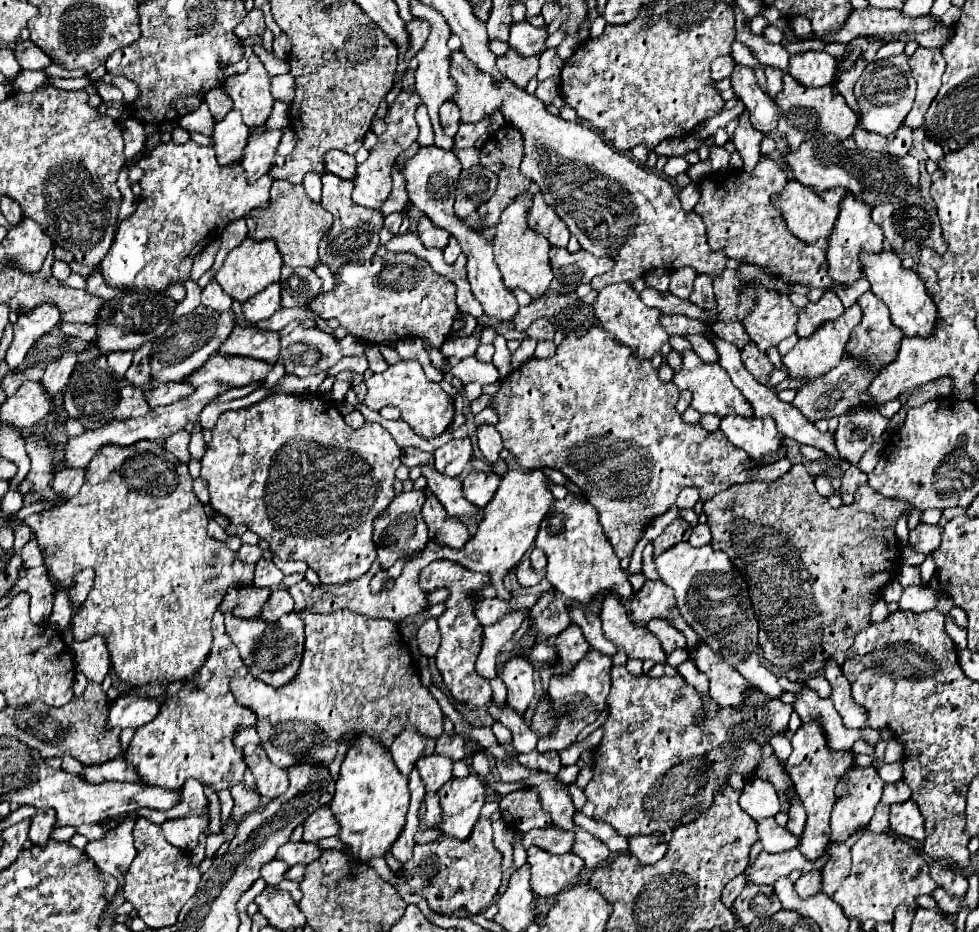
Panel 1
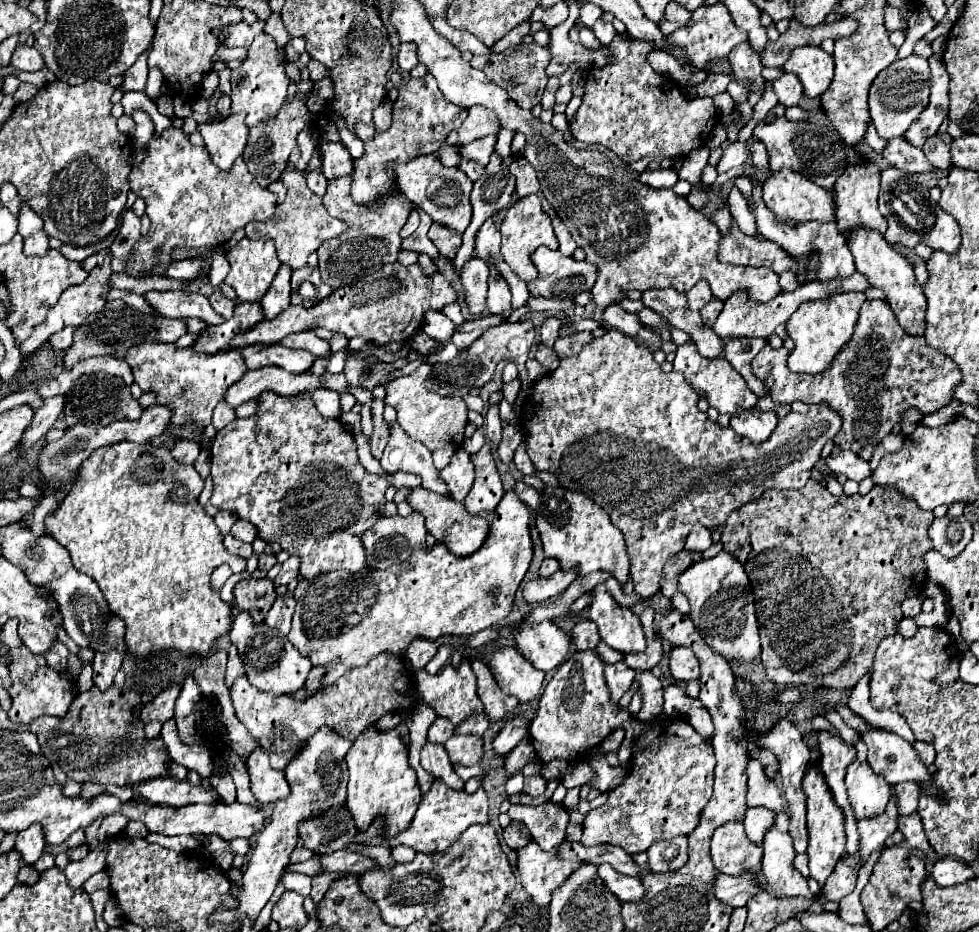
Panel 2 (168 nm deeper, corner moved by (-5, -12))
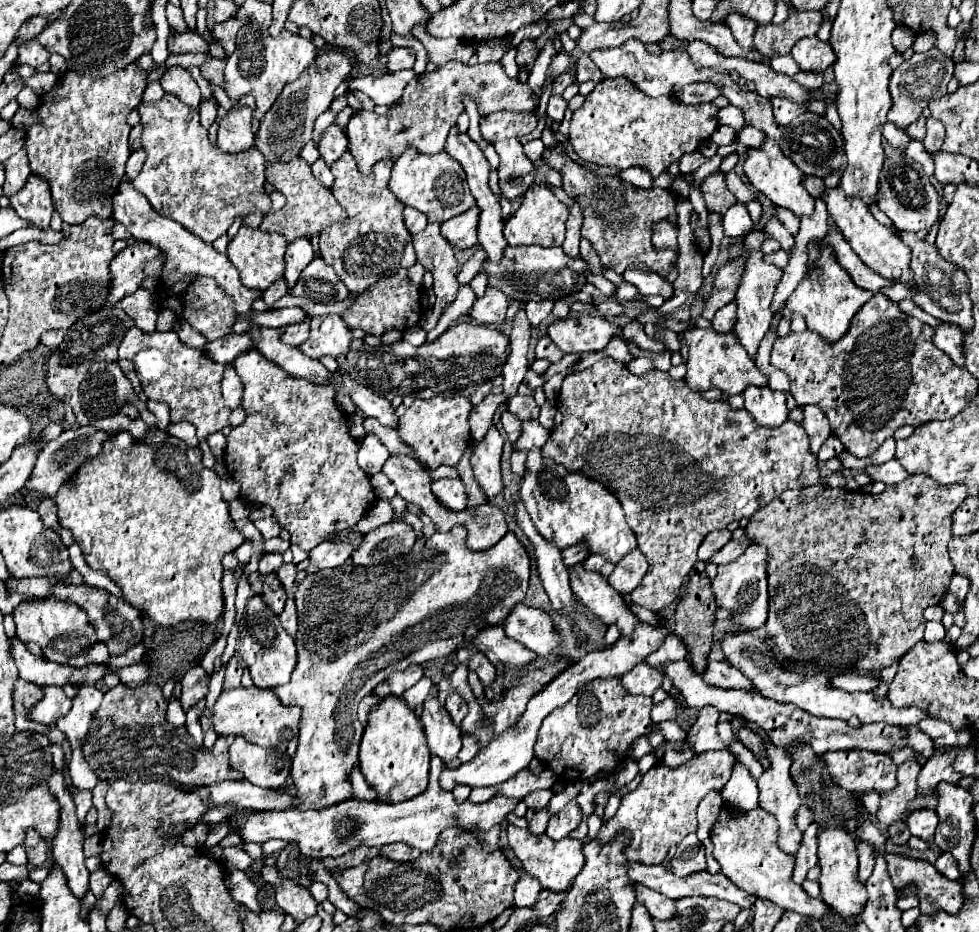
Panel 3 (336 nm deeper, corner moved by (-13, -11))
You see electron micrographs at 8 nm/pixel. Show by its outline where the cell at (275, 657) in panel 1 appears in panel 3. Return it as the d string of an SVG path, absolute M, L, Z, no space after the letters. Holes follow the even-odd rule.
M254 595L248 605L246 613L242 617L242 629L238 637L238 655L248 665L252 679L256 687L280 687L288 683L292 671L296 669L296 643L294 637L290 637L278 621L278 615L268 611L268 607L262 603L260 595Z

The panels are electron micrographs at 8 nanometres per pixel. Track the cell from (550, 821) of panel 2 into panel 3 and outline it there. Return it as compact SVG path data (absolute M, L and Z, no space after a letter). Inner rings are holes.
M572 799L572 801L568 801L568 805L560 813L556 813L556 815L550 817L548 827L546 827L544 833L550 839L562 839L570 831L574 831L580 825L580 821L582 821L582 809L578 807L576 799Z

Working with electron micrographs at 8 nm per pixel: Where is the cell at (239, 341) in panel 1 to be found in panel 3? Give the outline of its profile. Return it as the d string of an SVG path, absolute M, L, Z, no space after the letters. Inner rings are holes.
M322 315L312 317L310 337L304 345L300 345L300 351L310 359L322 359L324 355L338 357L348 351L350 341L350 329L344 325L340 315Z

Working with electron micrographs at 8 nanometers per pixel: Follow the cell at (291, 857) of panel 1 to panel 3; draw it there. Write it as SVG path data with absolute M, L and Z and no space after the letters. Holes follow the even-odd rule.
M396 843L396 845L384 845L380 847L380 857L392 859L392 861L412 861L420 855L420 851L416 851L414 847L408 847L406 843Z

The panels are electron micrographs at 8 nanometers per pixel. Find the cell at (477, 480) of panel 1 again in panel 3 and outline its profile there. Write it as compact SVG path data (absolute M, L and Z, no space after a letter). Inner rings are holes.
M490 427L486 437L478 441L476 451L472 455L474 477L488 501L494 499L498 493L502 493L500 455L502 455L502 435L498 433L496 427Z

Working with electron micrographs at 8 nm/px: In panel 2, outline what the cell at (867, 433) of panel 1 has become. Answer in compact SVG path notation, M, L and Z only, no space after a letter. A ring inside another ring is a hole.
M866 300L862 304L852 340L848 344L844 344L844 348L834 356L832 364L824 372L794 374L788 368L788 356L790 356L790 352L784 346L772 348L770 344L766 344L752 360L752 372L764 380L764 384L770 388L772 400L778 404L780 402L792 404L796 400L802 400L806 404L824 402L832 410L836 410L842 416L842 428L832 438L832 442L838 444L842 450L852 450L854 454L858 454L864 460L870 460L874 446L886 434L890 434L894 424L900 422L902 412L906 412L908 408L916 408L920 414L932 414L932 412L944 408L952 400L954 388L962 382L962 372L958 370L954 360L944 356L942 352L926 346L924 336L908 336L900 328L890 304L884 300Z

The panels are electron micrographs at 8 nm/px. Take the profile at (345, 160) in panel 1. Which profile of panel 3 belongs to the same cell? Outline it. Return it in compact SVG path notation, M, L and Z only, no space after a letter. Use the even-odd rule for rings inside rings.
M334 123L328 127L328 131L322 135L320 143L318 143L318 151L320 157L332 165L336 159L340 159L340 155L344 155L348 151L348 137L344 135L344 131L340 131Z

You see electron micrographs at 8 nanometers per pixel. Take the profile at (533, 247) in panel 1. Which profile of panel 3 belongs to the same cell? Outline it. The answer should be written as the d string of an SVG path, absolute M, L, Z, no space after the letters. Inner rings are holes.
M532 185L522 199L520 209L506 221L504 237L510 247L520 245L540 245L540 247L556 247L564 241L564 223L568 217L568 207L560 203L548 185Z

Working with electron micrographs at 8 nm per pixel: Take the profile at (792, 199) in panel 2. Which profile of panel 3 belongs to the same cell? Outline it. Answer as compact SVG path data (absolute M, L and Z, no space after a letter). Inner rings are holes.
M766 139L764 149L752 149L748 153L746 163L744 163L744 173L750 179L750 183L758 191L762 191L774 205L792 211L796 217L808 217L814 211L814 197L802 185L804 177L800 175L800 169L792 163L792 159L788 159L780 151L780 147L776 147L772 139Z

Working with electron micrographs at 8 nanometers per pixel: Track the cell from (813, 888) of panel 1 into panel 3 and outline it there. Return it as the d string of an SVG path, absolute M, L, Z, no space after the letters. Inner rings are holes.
M858 843L858 879L866 883L874 867L874 851L866 843Z

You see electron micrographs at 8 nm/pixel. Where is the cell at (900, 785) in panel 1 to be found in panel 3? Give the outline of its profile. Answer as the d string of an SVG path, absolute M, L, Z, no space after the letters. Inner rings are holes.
M934 753L918 775L918 795L930 795L940 781L956 783L960 777L956 771L952 771L952 761L954 757L950 753Z

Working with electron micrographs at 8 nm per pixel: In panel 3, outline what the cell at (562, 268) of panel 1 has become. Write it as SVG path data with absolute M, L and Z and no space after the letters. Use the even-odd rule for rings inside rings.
M506 247L504 249L504 259L500 263L484 261L482 265L484 271L490 273L490 285L504 291L510 299L520 299L520 301L554 301L564 295L572 295L580 291L582 285L586 285L586 277L590 273L590 265L586 259L580 257L568 257L564 255L562 247Z

